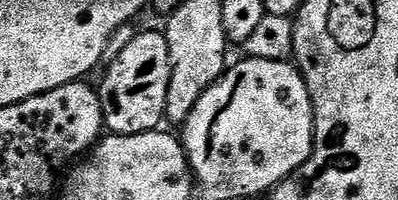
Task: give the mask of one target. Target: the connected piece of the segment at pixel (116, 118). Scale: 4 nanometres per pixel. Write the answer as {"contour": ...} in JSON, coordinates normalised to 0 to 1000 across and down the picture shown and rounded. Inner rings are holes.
{"contour":[[[344,160],[342,190],[281,305],[269,310],[261,410],[246,425],[261,540],[261,615],[274,670],[294,685],[379,665],[415,600],[417,465],[427,455],[427,235],[410,160]]]}

